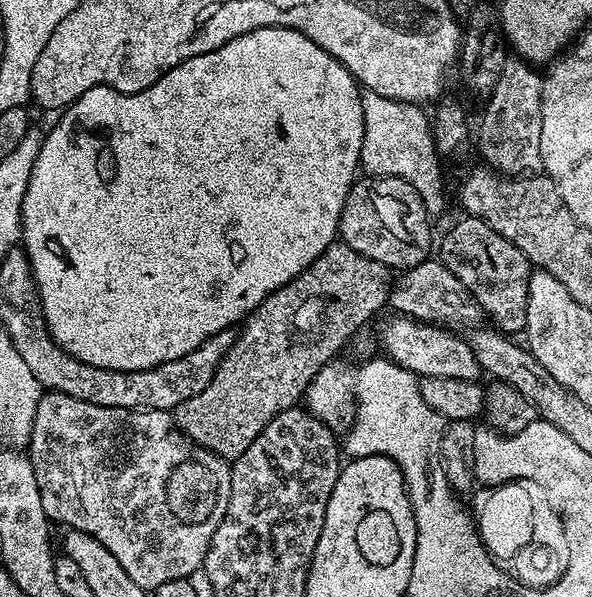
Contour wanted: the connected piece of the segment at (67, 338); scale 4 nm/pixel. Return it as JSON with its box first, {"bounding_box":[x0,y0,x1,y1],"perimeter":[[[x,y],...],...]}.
{"bounding_box":[20,25,364,373],"perimeter":[[[277,25],[255,29],[246,35],[238,35],[238,39],[230,39],[230,43],[226,43],[214,51],[206,51],[194,59],[186,59],[178,67],[174,67],[169,73],[162,75],[162,79],[158,79],[158,83],[146,87],[146,91],[141,93],[119,93],[117,89],[112,89],[108,85],[90,87],[90,91],[86,91],[73,105],[69,105],[57,117],[60,118],[57,119],[56,126],[44,133],[44,142],[38,151],[38,159],[34,159],[34,169],[30,171],[30,181],[26,187],[26,195],[22,199],[20,215],[22,248],[28,255],[32,278],[36,281],[36,290],[40,292],[40,306],[44,312],[48,330],[58,343],[58,347],[62,347],[62,351],[74,355],[74,359],[78,359],[82,363],[90,363],[90,367],[102,367],[110,371],[141,373],[167,361],[182,359],[182,355],[190,355],[190,351],[202,347],[202,343],[206,343],[206,339],[218,335],[223,329],[239,326],[248,314],[258,309],[270,294],[278,291],[278,287],[290,283],[290,279],[302,275],[302,271],[306,271],[306,267],[314,264],[318,255],[322,255],[322,251],[326,251],[326,247],[330,247],[337,240],[340,231],[342,203],[346,203],[346,195],[352,190],[352,184],[358,180],[358,170],[361,168],[360,148],[364,130],[361,86],[352,78],[347,67],[338,63],[338,59],[334,59],[334,55],[322,51],[322,47],[318,47],[318,43],[314,43],[314,39],[306,39],[306,35],[302,35],[298,31],[283,29]]]}

